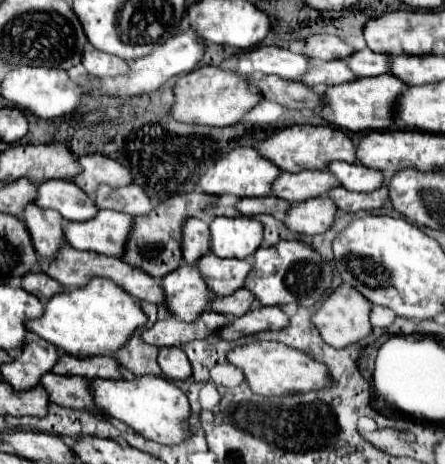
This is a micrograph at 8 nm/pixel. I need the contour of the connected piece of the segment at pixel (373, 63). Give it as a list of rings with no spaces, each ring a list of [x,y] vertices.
[[[368,47],[354,51],[348,59],[344,59],[350,67],[350,71],[356,77],[374,77],[374,75],[382,75],[388,73],[388,55],[384,53],[372,53]]]

